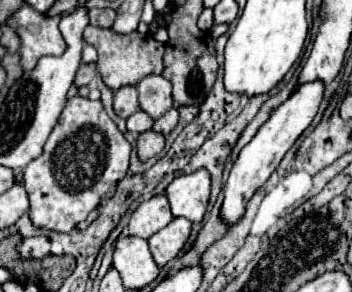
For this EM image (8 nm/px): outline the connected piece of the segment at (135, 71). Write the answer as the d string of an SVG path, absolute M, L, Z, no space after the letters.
M89 25L83 33L83 39L97 49L97 53L99 53L99 61L97 61L99 73L101 73L105 85L111 87L113 91L123 87L123 85L137 85L143 77L163 71L165 45L155 41L151 33L143 35L139 31L133 31L133 33L121 35L121 33L111 33L111 29L101 29L101 27Z

